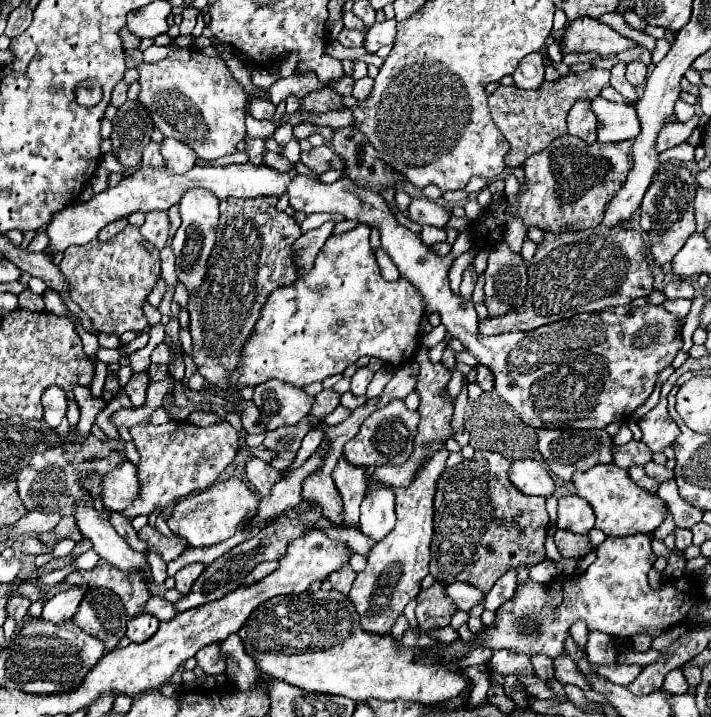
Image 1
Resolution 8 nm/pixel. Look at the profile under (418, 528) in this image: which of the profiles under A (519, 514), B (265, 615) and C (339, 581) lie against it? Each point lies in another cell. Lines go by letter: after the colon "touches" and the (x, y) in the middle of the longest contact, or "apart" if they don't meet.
A: touches (432, 520)
B: touches (360, 622)
C: touches (352, 584)

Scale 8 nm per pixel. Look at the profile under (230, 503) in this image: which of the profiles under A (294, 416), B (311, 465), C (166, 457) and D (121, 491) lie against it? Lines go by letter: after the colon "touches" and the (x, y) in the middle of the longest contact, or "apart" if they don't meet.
A: apart
B: touches (255, 515)
C: touches (194, 492)
D: apart

